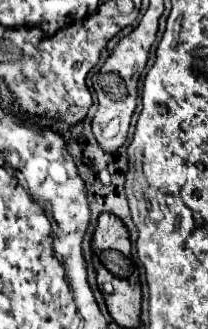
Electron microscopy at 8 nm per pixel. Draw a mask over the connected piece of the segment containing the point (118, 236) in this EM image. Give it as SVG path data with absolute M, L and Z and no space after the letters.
M100 214L98 226L92 238L92 246L98 250L120 250L128 252L130 250L130 234L126 224L112 216L112 214Z

